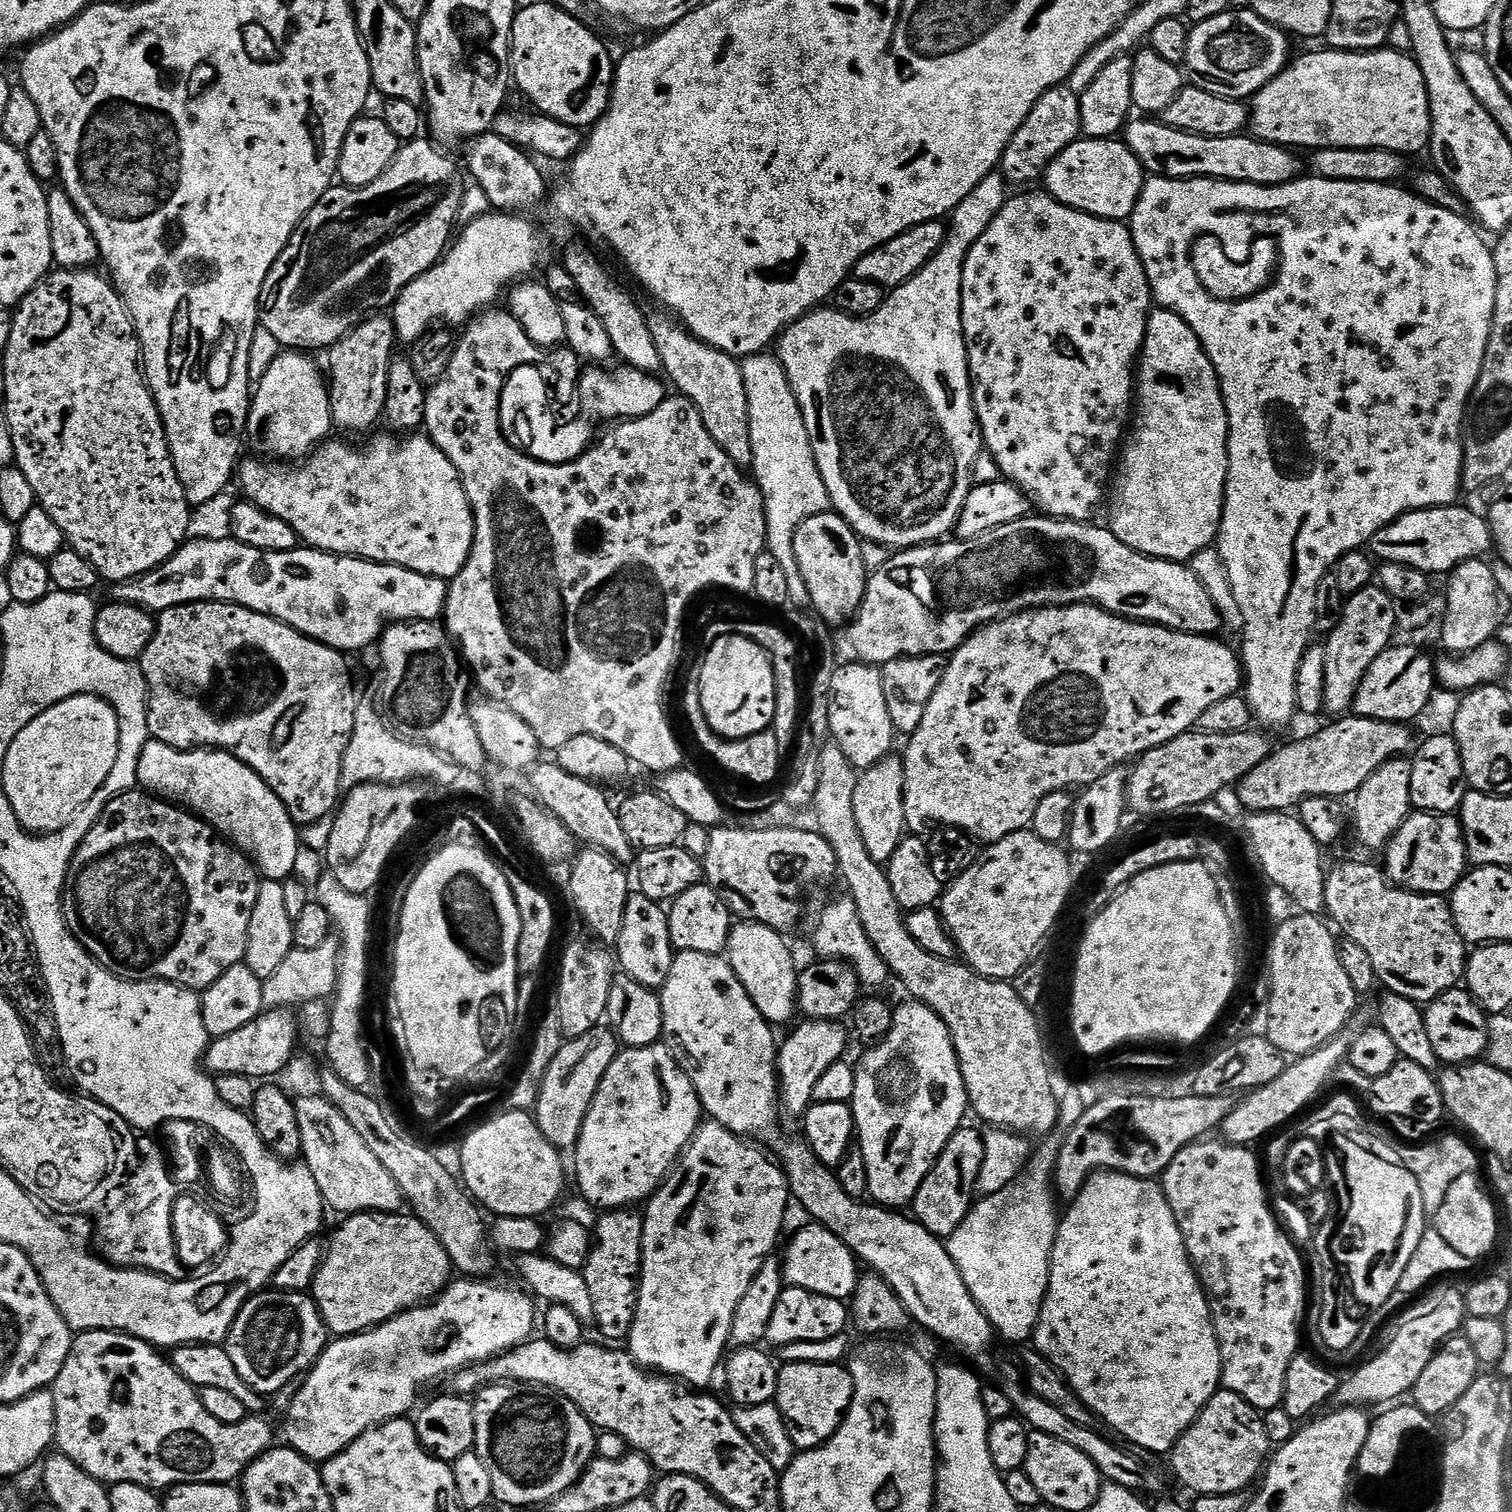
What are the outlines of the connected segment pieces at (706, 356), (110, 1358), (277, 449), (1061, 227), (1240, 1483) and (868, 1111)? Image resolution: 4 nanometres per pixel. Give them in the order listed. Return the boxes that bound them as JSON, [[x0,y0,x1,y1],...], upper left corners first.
[[645,309,753,468],[50,1330,274,1490],[246,350,333,462],[962,190,1154,521],[1170,1390,1270,1496],[850,1003,970,1210]]

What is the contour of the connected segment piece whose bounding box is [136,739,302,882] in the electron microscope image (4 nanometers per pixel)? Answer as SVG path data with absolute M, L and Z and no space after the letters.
M149 739L148 745L142 750L142 758L138 758L138 774L136 775L139 787L143 791L160 797L161 800L169 801L197 816L201 820L205 820L211 828L215 828L225 840L231 842L235 847L239 848L253 864L256 865L261 877L266 880L279 880L281 882L289 879L293 875L292 872L296 868L296 863L300 860L300 852L302 853L302 845L300 843L300 834L298 825L290 818L290 814L286 810L286 806L282 806L282 802L274 794L274 790L270 790L270 786L262 779L261 776L250 766L246 766L238 757L232 755L231 752L223 750L185 750L183 748L171 748L166 746L160 740Z

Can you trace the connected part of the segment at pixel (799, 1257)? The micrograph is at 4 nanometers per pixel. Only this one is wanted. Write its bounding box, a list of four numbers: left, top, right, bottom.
[782,1222,862,1302]

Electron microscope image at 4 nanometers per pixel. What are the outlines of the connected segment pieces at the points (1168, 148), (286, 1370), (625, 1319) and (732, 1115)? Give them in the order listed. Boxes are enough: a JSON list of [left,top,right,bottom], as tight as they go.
[[1122,118,1306,186],[226,1290,329,1394],[582,1207,644,1342],[658,952,778,1138]]

